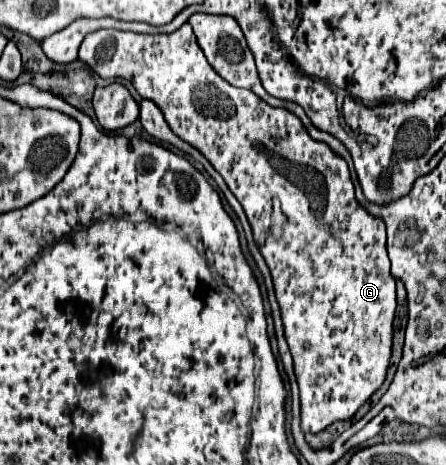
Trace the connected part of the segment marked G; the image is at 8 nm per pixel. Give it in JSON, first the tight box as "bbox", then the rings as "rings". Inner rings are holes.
{"bbox":[79,23,397,433],"rings":[[[189,23],[169,35],[139,35],[117,29],[95,31],[81,43],[79,59],[87,63],[101,79],[121,77],[131,81],[143,99],[153,101],[161,109],[171,131],[205,155],[205,159],[225,179],[231,193],[243,205],[253,229],[253,239],[273,277],[275,297],[285,327],[285,339],[293,355],[293,367],[299,385],[301,431],[319,433],[335,421],[351,419],[355,411],[385,381],[391,361],[397,299],[395,279],[389,271],[389,257],[385,249],[383,221],[377,219],[371,225],[371,219],[367,221],[365,217],[365,227],[361,231],[351,231],[349,225],[349,237],[345,237],[341,211],[353,211],[355,201],[355,189],[351,187],[349,171],[345,171],[347,161],[327,143],[313,141],[301,119],[291,111],[271,107],[253,91],[237,89],[221,79],[207,63]],[[359,321],[363,321],[365,327],[371,325],[371,337],[323,337],[327,329],[333,333],[339,331],[339,335],[349,335],[353,325]],[[355,353],[365,353],[365,365],[351,365],[349,357]]]}

